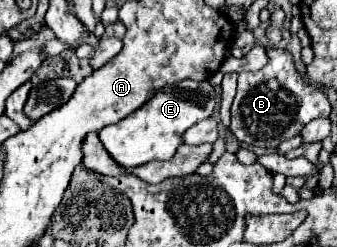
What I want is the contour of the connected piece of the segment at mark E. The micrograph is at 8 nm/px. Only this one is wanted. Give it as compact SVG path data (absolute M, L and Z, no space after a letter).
M185 79L177 85L157 89L155 95L143 107L133 111L129 117L121 119L119 123L103 127L99 131L99 139L109 151L109 155L127 169L145 165L155 159L167 161L173 157L173 153L177 153L177 147L181 147L183 133L197 121L211 117L215 105L217 105L217 93L215 87L209 83L209 79L205 81Z

